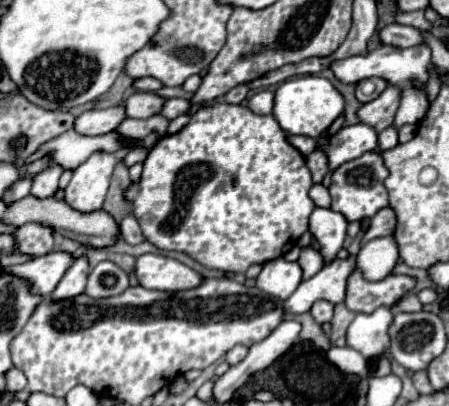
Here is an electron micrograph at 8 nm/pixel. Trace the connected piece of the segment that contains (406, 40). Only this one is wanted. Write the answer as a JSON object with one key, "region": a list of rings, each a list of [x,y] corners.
{"region":[[[400,23],[386,25],[386,27],[380,31],[380,39],[382,39],[382,43],[394,45],[394,47],[400,47],[400,49],[416,47],[416,45],[426,43],[426,39],[424,39],[424,35],[422,35],[420,29],[416,29],[416,27],[406,27],[406,25],[400,25]]]}

